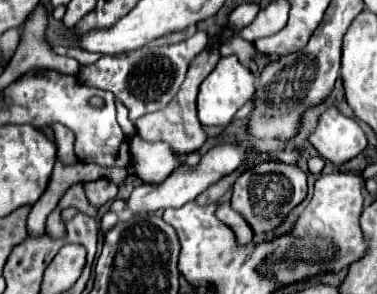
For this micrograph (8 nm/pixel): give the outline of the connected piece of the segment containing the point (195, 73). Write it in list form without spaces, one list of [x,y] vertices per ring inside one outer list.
[[[212,38],[208,42],[208,46],[192,60],[188,74],[186,74],[186,80],[184,80],[180,92],[176,94],[176,98],[170,102],[170,106],[166,106],[160,112],[152,112],[152,114],[146,114],[146,116],[136,120],[136,132],[140,134],[140,138],[144,138],[148,142],[150,140],[164,140],[174,148],[174,152],[182,152],[182,154],[196,152],[206,142],[206,134],[204,134],[202,124],[196,116],[196,96],[198,96],[198,88],[200,88],[202,80],[212,72],[212,68],[220,60],[218,48],[220,48],[220,38]]]

